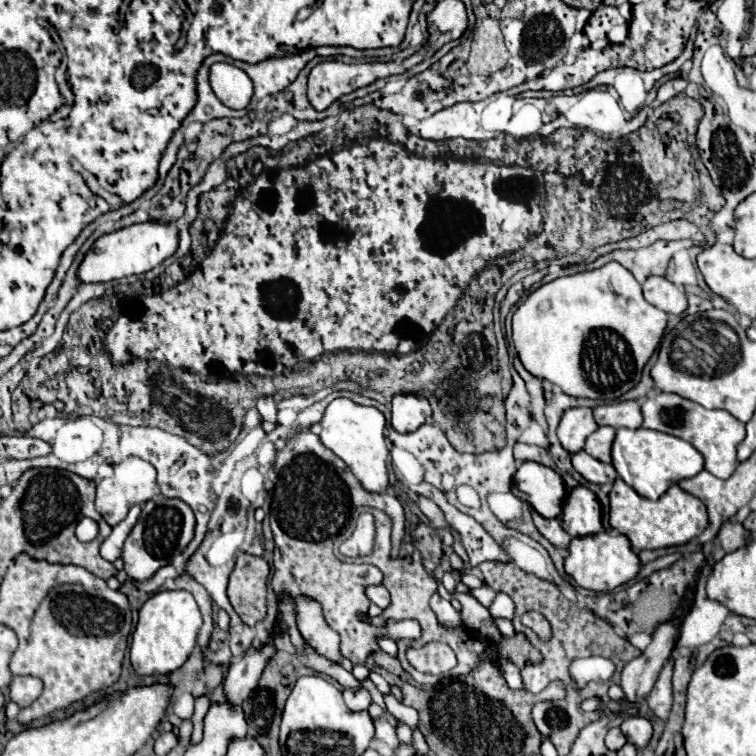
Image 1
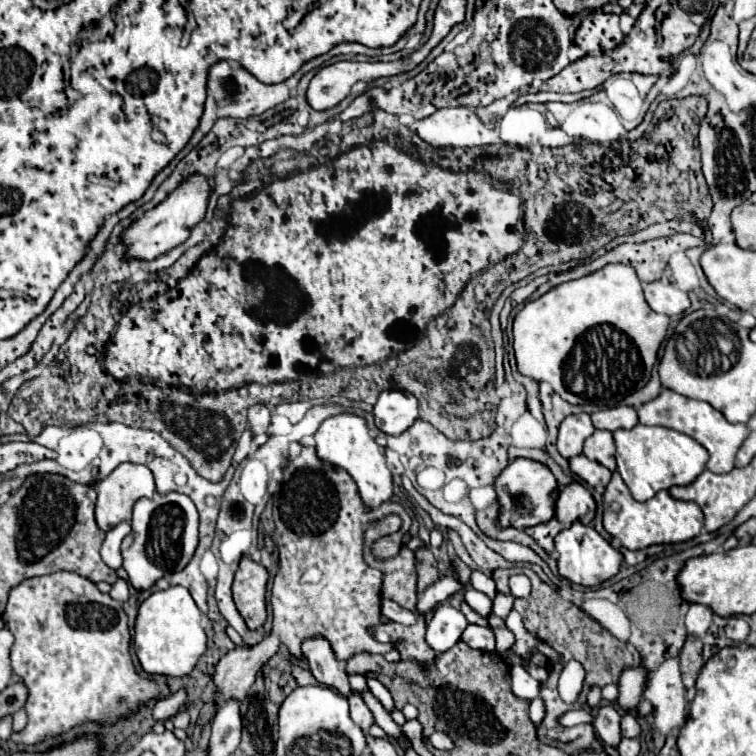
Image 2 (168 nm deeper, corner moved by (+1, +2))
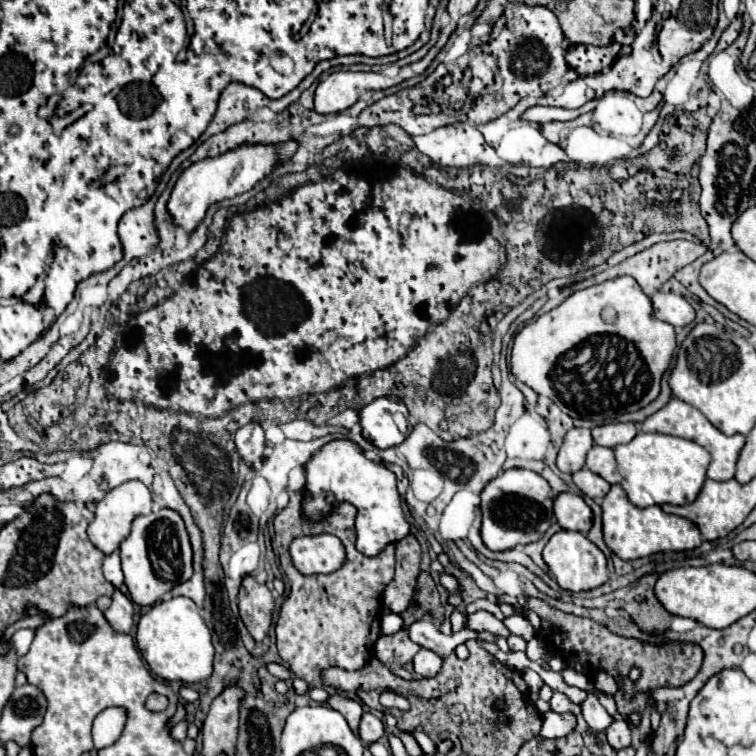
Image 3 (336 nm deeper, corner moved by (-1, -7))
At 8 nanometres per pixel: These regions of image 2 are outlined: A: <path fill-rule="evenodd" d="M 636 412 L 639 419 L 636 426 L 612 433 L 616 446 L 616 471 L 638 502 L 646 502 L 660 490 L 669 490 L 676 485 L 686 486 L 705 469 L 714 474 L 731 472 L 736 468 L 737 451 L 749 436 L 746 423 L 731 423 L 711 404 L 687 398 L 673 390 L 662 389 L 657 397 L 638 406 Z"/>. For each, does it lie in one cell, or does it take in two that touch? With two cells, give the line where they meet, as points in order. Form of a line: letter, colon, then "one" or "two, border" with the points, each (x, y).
A: two, border (639, 423), (663, 425), (692, 437), (708, 454), (706, 468)

